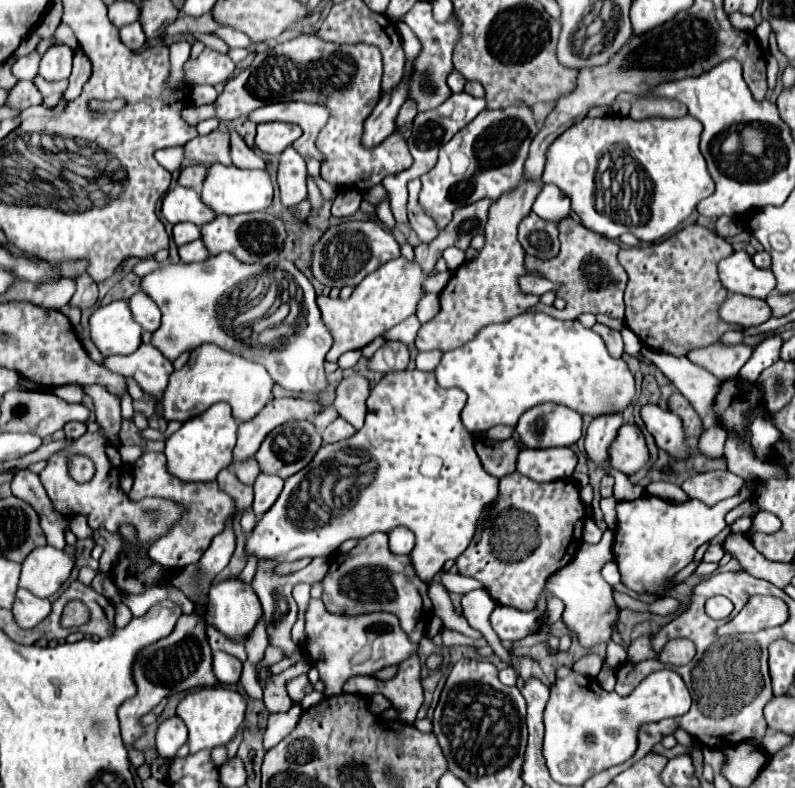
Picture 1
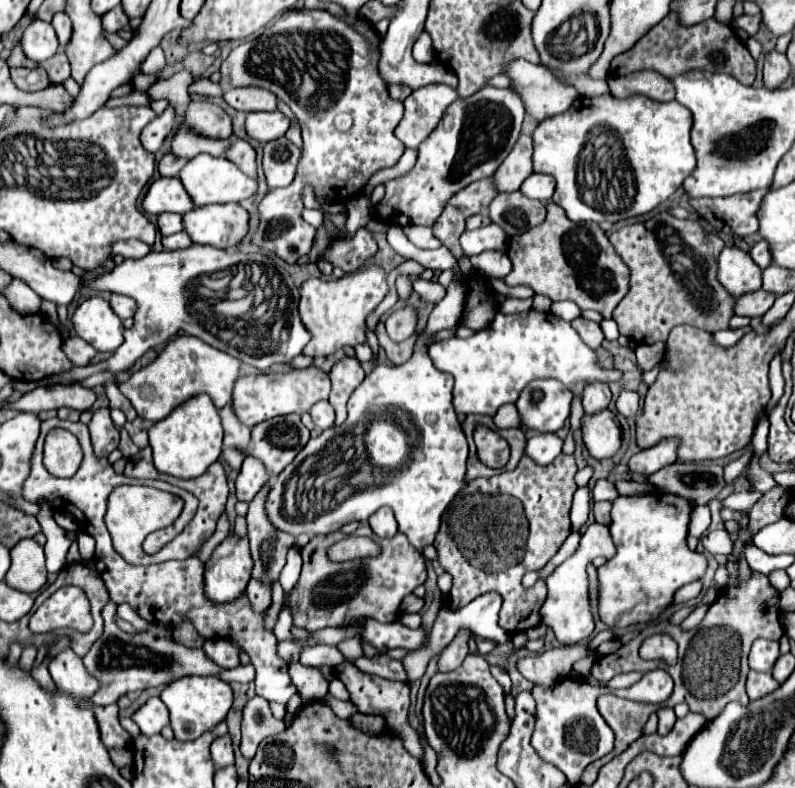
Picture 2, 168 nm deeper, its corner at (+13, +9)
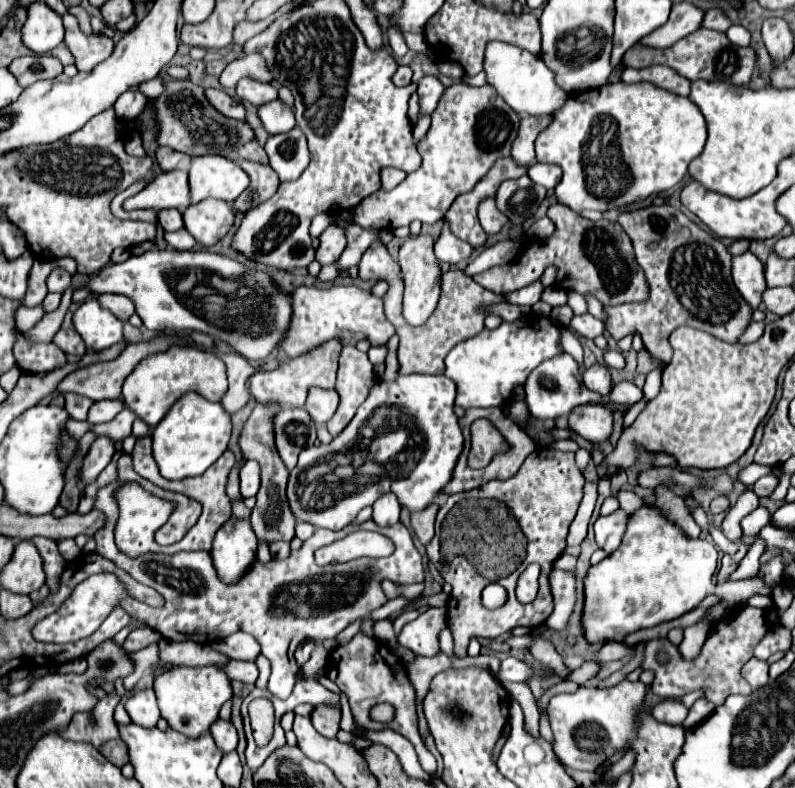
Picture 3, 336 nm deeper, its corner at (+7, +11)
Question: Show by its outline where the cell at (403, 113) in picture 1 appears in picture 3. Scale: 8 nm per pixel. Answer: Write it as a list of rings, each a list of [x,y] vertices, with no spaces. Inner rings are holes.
[[[400,66],[392,80],[394,80],[396,86],[408,86],[412,82],[412,70],[408,66]]]

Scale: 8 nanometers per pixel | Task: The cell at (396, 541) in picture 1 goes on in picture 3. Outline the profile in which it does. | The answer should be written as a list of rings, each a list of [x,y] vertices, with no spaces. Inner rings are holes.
[[[384,494],[374,502],[372,520],[376,524],[380,524],[380,526],[398,524],[398,516],[400,516],[400,504],[398,504],[394,494]]]

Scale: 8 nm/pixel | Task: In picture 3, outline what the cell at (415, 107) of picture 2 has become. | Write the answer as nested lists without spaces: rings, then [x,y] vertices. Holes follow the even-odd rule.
[[[424,76],[418,82],[418,96],[420,96],[420,114],[424,116],[432,116],[432,112],[436,110],[436,104],[440,102],[440,96],[444,94],[444,86],[438,78],[434,76]]]

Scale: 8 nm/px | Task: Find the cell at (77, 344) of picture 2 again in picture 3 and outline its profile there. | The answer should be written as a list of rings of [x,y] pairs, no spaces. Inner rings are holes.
[[[60,330],[52,342],[56,346],[60,346],[66,354],[72,354],[72,356],[84,356],[86,354],[86,344],[76,330]]]

